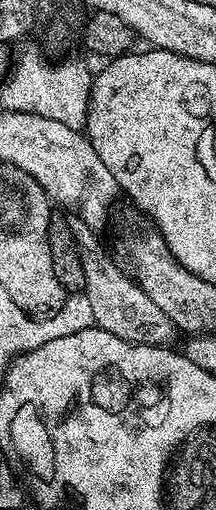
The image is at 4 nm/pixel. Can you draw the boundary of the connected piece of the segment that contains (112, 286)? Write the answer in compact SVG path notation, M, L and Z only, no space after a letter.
M76 216L69 218L69 227L75 236L75 244L83 260L85 277L83 293L87 296L87 300L91 300L91 316L95 325L101 330L111 332L111 336L119 336L119 340L134 342L140 346L169 346L173 334L175 335L171 316L167 316L163 308L155 305L155 300L151 300L151 296L143 292L140 284L130 278L118 265L114 255L107 249L106 243L105 246L101 243L102 235L98 231L83 224L83 220L79 220Z

